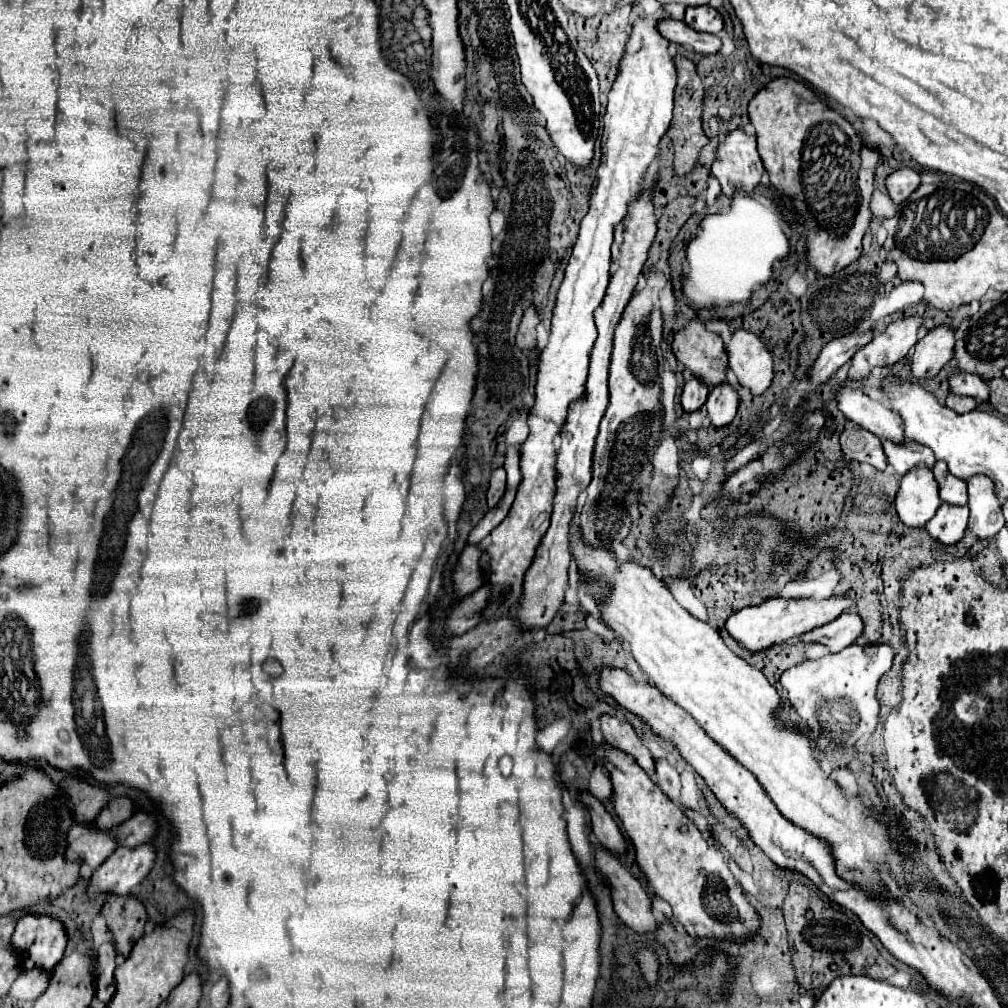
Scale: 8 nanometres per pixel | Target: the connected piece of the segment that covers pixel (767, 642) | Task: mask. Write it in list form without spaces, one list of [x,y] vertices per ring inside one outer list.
[[[838,595],[830,597],[824,601],[814,601],[814,599],[772,599],[756,607],[744,607],[736,613],[732,613],[724,625],[728,635],[746,651],[758,653],[766,651],[778,643],[784,643],[792,637],[800,637],[808,633],[808,629],[820,627],[832,619],[836,619],[842,611],[850,609],[854,601],[848,595]]]

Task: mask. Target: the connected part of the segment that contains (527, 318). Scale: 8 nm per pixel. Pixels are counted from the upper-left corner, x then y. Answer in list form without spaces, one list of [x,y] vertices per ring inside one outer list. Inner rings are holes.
[[[530,305],[530,307],[524,309],[524,317],[520,321],[518,335],[516,335],[516,345],[522,351],[528,351],[528,349],[534,349],[536,347],[536,325],[538,325],[536,307]]]

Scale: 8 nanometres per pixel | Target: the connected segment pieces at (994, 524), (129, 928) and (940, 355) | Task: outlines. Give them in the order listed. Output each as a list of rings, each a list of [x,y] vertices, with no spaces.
[[[986,475],[970,477],[968,481],[968,507],[970,507],[970,521],[968,527],[980,537],[988,539],[994,537],[1004,527],[1002,507],[994,493],[994,485]]]
[[[108,895],[106,903],[102,905],[102,915],[106,917],[110,931],[114,933],[116,949],[128,955],[134,943],[144,935],[144,925],[148,919],[146,907],[136,895]]]
[[[938,325],[922,337],[912,353],[912,377],[932,379],[954,357],[954,329]]]

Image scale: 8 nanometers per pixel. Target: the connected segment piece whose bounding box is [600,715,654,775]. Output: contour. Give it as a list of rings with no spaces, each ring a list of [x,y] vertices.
[[[602,715],[600,717],[600,723],[602,723],[604,739],[612,747],[616,747],[616,749],[632,755],[636,759],[636,763],[648,775],[654,775],[654,759],[652,759],[650,751],[644,747],[644,743],[640,741],[640,737],[636,735],[636,731],[634,731],[634,727],[630,723],[622,723],[614,715]]]

